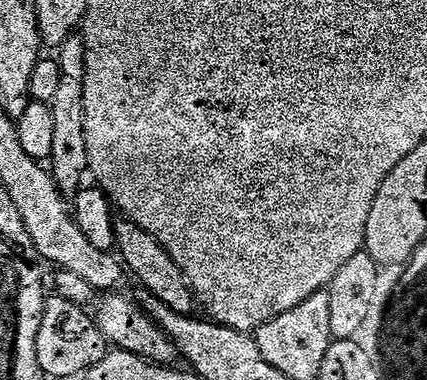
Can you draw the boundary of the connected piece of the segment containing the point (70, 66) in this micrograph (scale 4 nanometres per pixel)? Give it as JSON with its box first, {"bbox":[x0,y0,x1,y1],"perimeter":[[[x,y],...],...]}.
{"bbox":[50,33,89,196],"perimeter":[[[75,33],[58,48],[60,76],[58,89],[50,102],[53,115],[52,167],[50,174],[54,182],[60,186],[65,196],[75,196],[85,182],[84,171],[89,170],[86,153],[86,129],[84,128],[84,78],[86,77],[86,45],[83,34]]]}

